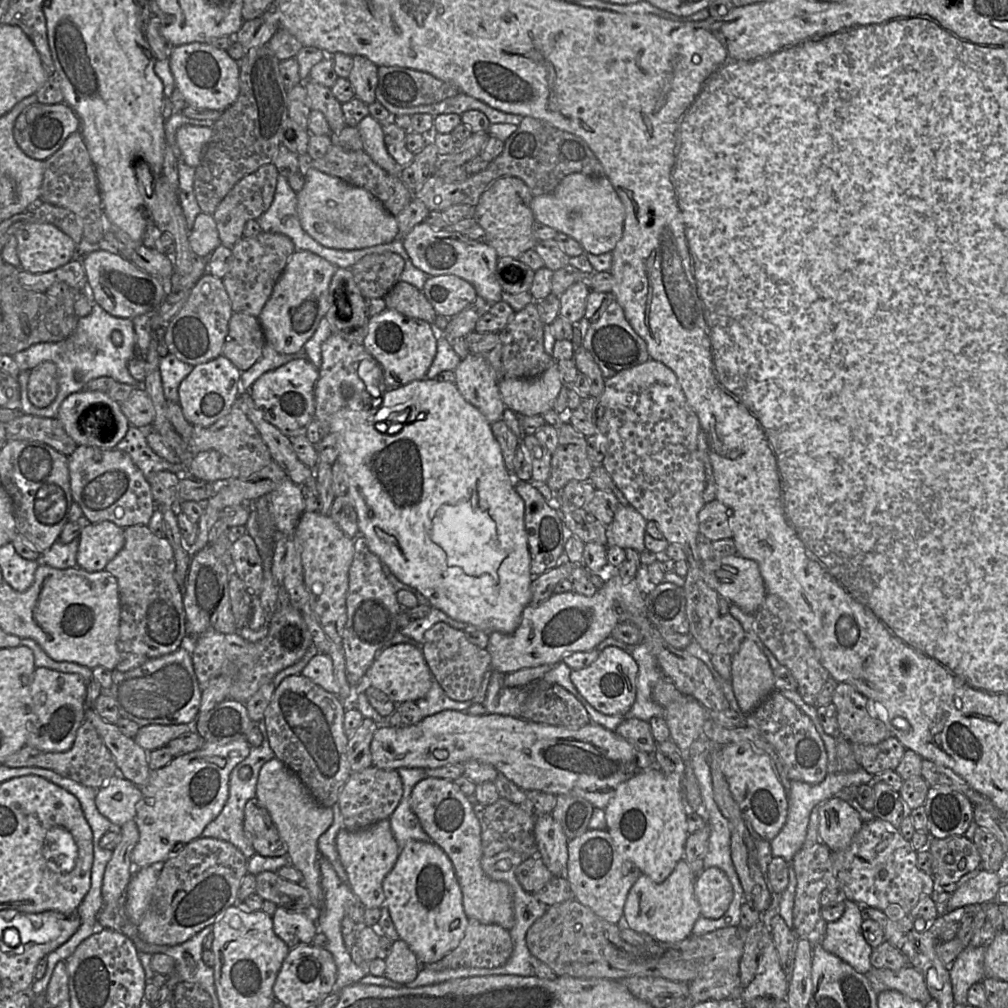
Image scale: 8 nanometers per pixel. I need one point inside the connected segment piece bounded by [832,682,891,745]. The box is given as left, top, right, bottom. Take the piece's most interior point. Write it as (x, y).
(856, 724)

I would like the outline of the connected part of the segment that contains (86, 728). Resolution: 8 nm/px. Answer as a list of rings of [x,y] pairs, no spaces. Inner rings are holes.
[[[87,720],[77,730],[72,747],[65,752],[43,752],[24,746],[5,759],[2,765],[10,768],[40,767],[52,770],[62,777],[74,780],[84,786],[99,789],[118,772],[115,760],[96,729]]]

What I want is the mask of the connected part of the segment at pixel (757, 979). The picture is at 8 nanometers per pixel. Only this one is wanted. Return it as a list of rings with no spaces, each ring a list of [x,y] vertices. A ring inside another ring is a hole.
[[[772,937],[763,950],[756,975],[751,983],[741,988],[738,1000],[748,1002],[757,997],[774,997],[786,999],[789,981],[782,969],[778,952]]]

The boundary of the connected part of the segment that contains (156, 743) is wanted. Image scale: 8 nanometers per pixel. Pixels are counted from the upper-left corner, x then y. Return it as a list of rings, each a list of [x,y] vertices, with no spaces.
[[[194,723],[144,725],[139,728],[134,740],[143,749],[150,752],[154,749],[167,746],[171,740],[193,730]]]

